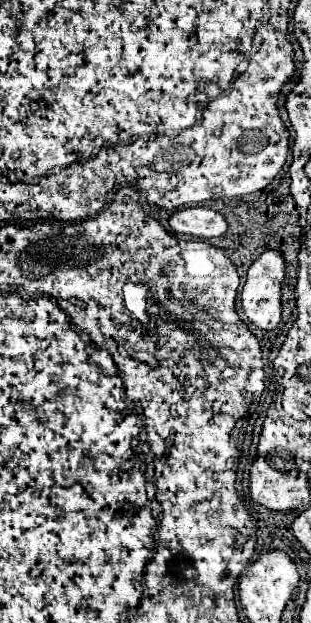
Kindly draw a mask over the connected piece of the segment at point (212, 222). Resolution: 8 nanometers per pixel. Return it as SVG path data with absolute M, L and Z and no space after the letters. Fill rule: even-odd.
M183 208L171 214L169 226L175 230L179 236L195 236L203 240L211 240L217 236L223 236L227 230L225 218L211 210L211 208Z

